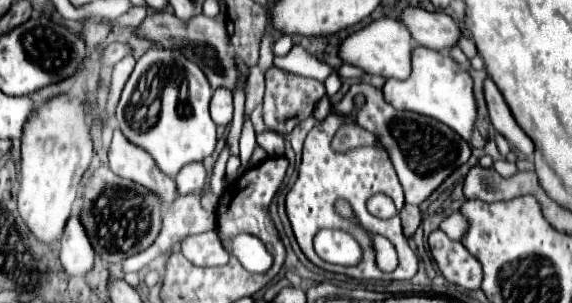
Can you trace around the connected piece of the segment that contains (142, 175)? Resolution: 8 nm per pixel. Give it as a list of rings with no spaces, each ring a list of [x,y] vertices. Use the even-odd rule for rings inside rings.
[[[119,129],[113,131],[113,141],[109,147],[109,167],[115,175],[131,179],[163,199],[163,205],[171,205],[177,197],[177,185],[169,175],[159,171],[157,163],[143,151],[143,147],[131,143]]]

